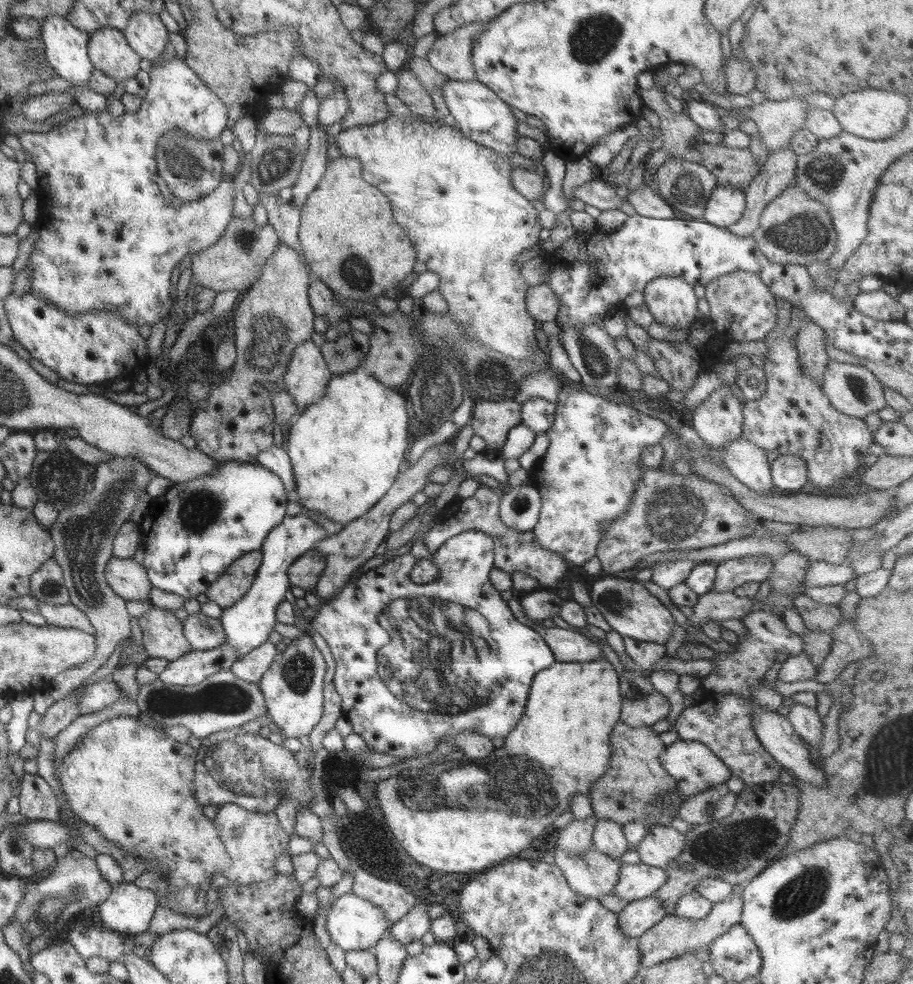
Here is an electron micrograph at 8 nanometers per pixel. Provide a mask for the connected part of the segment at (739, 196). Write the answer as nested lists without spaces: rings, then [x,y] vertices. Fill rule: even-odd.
[[[717,185],[705,206],[703,220],[718,228],[727,229],[742,218],[747,202],[743,189]]]

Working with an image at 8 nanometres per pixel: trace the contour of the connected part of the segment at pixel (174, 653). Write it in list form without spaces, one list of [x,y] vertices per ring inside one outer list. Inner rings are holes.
[[[152,605],[146,614],[137,619],[142,629],[142,645],[148,657],[172,662],[192,650],[183,636],[183,622],[174,612]]]

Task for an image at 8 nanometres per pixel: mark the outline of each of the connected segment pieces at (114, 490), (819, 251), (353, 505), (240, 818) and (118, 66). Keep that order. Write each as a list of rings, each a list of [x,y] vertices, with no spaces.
[[[116,454],[111,460],[93,466],[93,491],[86,492],[78,507],[59,512],[56,521],[48,529],[56,544],[56,554],[52,558],[62,567],[63,585],[68,589],[69,602],[87,614],[95,628],[97,652],[89,662],[77,668],[69,668],[53,678],[52,702],[78,690],[82,682],[110,658],[120,641],[132,638],[132,614],[128,611],[128,601],[113,591],[106,579],[106,568],[110,558],[113,558],[117,532],[130,522],[129,514],[136,510],[136,504],[147,493],[146,486],[156,474],[153,474],[149,465],[142,464],[134,456],[122,457]]]
[[[798,184],[790,185],[771,200],[762,211],[758,228],[752,236],[757,242],[758,248],[770,262],[776,264],[798,264],[808,266],[813,262],[825,262],[835,253],[837,245],[837,232],[835,231],[831,216],[827,208],[819,200],[808,196]]]
[[[357,366],[346,374],[334,375],[326,385],[326,397],[308,406],[296,417],[286,440],[298,504],[305,512],[317,512],[342,525],[366,515],[388,493],[403,469],[406,462],[404,454],[411,444],[408,438],[411,415],[410,403],[403,389],[382,385]]]
[[[219,805],[216,817],[213,820],[222,839],[228,855],[230,868],[223,874],[223,882],[229,886],[252,886],[257,883],[266,883],[276,877],[275,863],[278,855],[289,855],[288,843],[291,836],[283,829],[281,822],[272,811],[269,813],[250,812],[242,805]]]
[[[109,27],[96,30],[90,36],[88,47],[90,60],[97,65],[100,72],[103,72],[108,78],[115,80],[116,83],[134,78],[139,73],[141,56],[128,43],[122,31]]]

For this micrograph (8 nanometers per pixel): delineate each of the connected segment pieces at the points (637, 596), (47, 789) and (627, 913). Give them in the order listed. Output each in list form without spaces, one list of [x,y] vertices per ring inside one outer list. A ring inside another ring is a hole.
[[[608,575],[603,580],[594,582],[589,593],[592,604],[603,614],[611,630],[615,630],[623,638],[665,645],[672,637],[676,620],[670,610],[641,582]]]
[[[24,773],[22,776],[22,784],[20,784],[19,798],[19,814],[27,816],[29,820],[47,820],[61,821],[58,801],[56,801],[56,793],[52,790],[48,782],[46,782],[38,774]]]
[[[652,895],[643,900],[628,903],[617,916],[619,931],[628,938],[634,938],[652,929],[665,916],[668,916],[668,913],[658,898]]]

